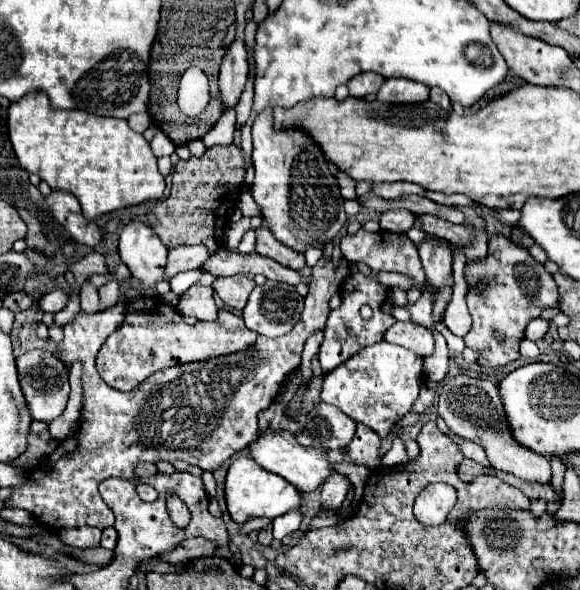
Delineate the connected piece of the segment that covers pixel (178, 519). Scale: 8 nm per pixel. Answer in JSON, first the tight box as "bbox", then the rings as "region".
{"bbox":[166,496,190,528],"region":[[[168,496],[166,500],[167,509],[170,517],[179,528],[186,527],[190,522],[190,512],[184,502],[178,496]]]}

